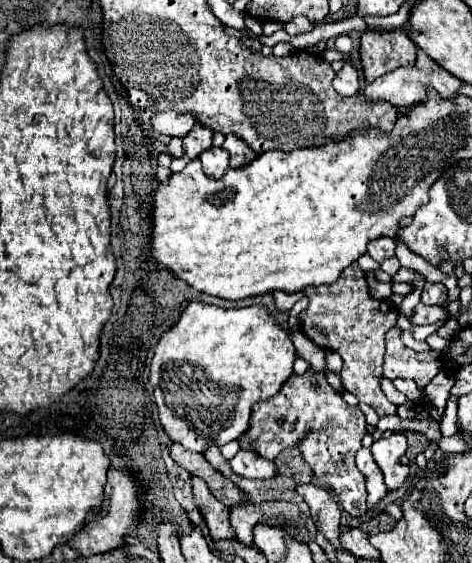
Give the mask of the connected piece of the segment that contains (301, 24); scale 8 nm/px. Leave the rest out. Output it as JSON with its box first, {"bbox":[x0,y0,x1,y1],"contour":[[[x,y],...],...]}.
{"bbox":[285,16,315,34],"contour":[[[297,16],[295,20],[291,20],[291,22],[285,24],[285,30],[289,34],[303,34],[303,32],[309,32],[313,28],[315,28],[315,22],[309,22],[305,16]]]}

